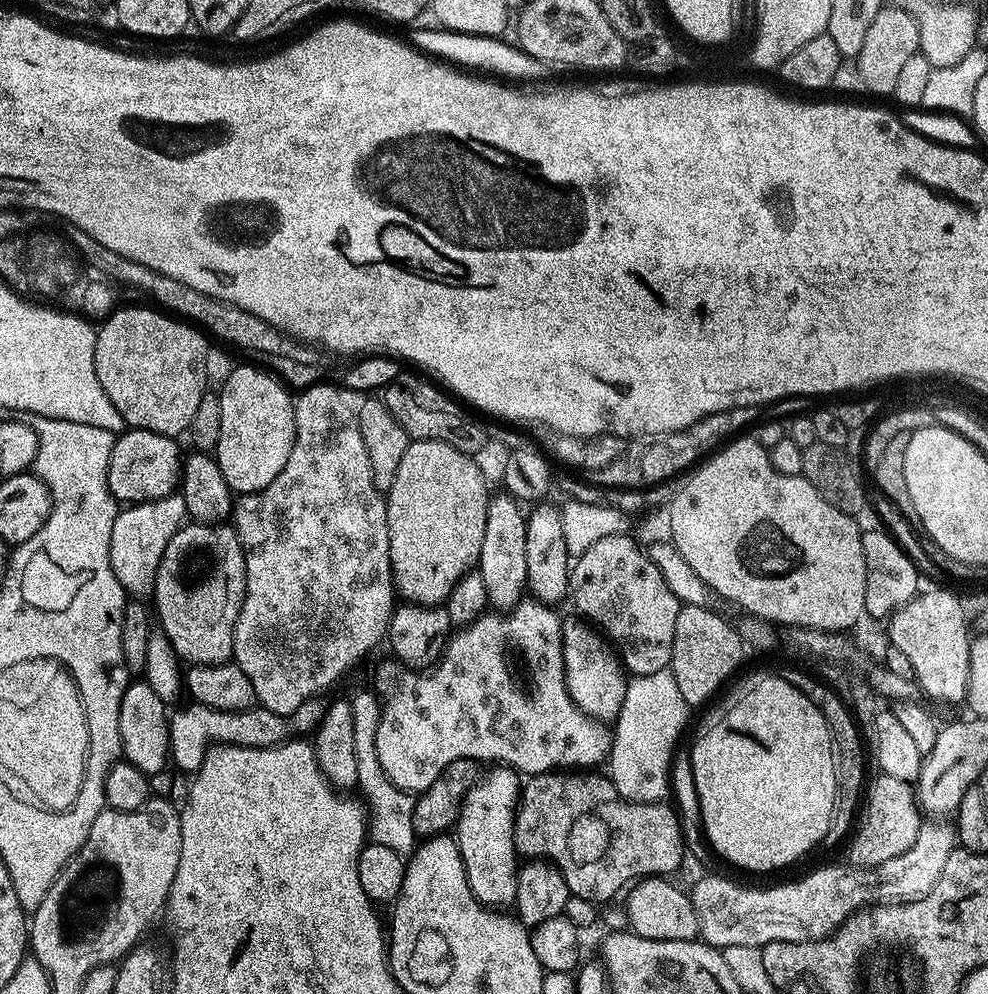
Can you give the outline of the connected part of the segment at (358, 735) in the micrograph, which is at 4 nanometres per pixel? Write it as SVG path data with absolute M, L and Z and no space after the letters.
M375 691L360 692L357 696L353 695L351 701L354 712L354 751L358 757L358 788L359 791L364 791L363 799L370 813L367 839L373 844L390 846L390 850L407 858L416 851L417 845L412 831L416 801L413 793L398 790L398 786L394 786L394 782L386 778L386 772L382 770L382 764L378 762L376 734L380 721L380 701Z

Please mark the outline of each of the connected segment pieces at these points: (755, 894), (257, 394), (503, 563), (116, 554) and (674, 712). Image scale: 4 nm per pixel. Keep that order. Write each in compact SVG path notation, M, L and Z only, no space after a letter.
M940 822L921 823L918 838L906 854L898 854L898 858L873 868L854 868L844 862L828 864L793 884L780 884L777 888L743 888L724 876L704 876L690 888L698 914L699 939L721 950L726 946L761 949L770 942L822 940L862 908L920 900L938 882L946 858L957 847L953 825L936 823Z
M244 364L236 368L224 380L224 388L219 389L222 402L222 434L218 434L218 446L215 450L215 458L222 470L222 478L226 478L233 493L243 494L257 492L278 474L282 474L282 466L286 466L286 458L290 458L290 450L294 446L294 396L291 391L271 371L263 372L252 364Z
M507 494L493 495L486 510L486 528L482 533L482 550L478 571L486 586L489 605L496 610L507 610L525 599L526 578L526 519L525 509L520 509L516 497Z
M173 494L121 507L116 516L120 524L114 524L114 530L110 530L110 570L114 570L114 578L118 578L129 597L151 597L156 585L158 562L162 562L170 538L188 516L186 502L179 494Z
M671 670L632 676L628 680L622 710L614 721L612 750L606 761L607 775L622 798L636 804L659 804L669 799L669 769L678 748L676 739L688 720L688 712L690 705L678 691L678 682L674 682Z

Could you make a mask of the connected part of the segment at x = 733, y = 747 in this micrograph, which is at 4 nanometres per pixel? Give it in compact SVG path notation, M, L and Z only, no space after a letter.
M780 674L764 676L717 724L712 724L696 740L696 745L690 748L693 766L694 786L697 787L697 796L700 799L700 823L703 835L710 845L711 851L737 864L740 868L749 868L752 872L768 872L777 865L782 868L792 864L799 856L804 856L812 847L819 845L824 839L827 827L830 826L832 810L836 804L836 784L833 767L830 763L831 732L826 724L823 712L801 690L790 686L790 682L783 679Z

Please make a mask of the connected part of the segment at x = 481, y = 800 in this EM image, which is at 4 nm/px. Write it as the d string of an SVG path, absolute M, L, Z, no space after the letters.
M492 766L489 769L465 794L454 825L454 839L460 847L460 857L474 898L486 908L504 910L507 904L508 907L515 905L518 894L518 853L514 842L514 825L522 780L514 768Z

